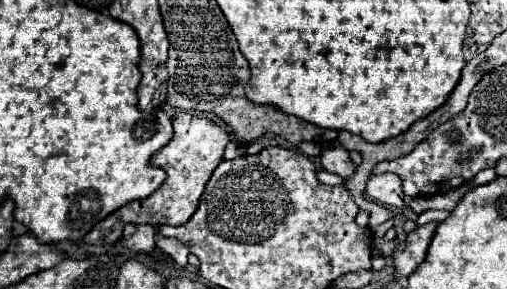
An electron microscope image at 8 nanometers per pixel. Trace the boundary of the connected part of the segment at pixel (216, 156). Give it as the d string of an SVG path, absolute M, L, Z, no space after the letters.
M178 113L172 119L174 137L166 147L162 147L156 155L152 155L150 163L162 171L166 171L164 183L142 201L132 201L100 223L84 237L88 245L112 245L122 237L122 231L128 223L166 223L166 225L184 225L194 215L198 207L198 199L208 183L212 171L218 167L224 155L224 147L230 141L226 131L208 121L206 117L196 117L188 113Z

